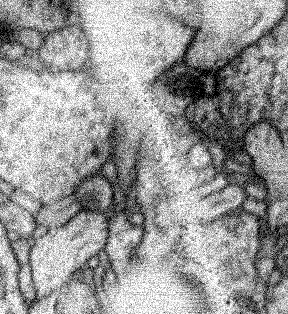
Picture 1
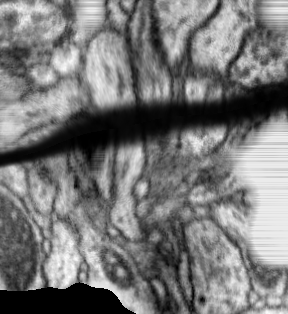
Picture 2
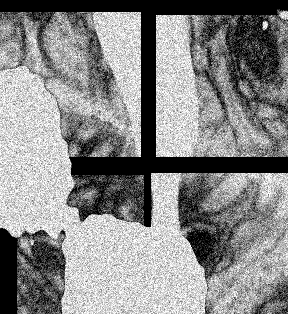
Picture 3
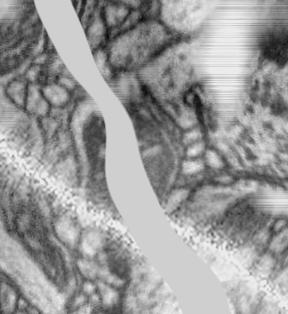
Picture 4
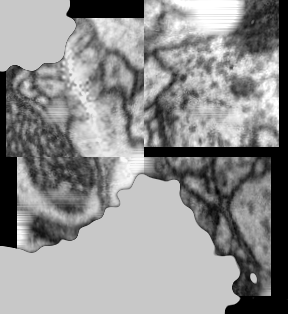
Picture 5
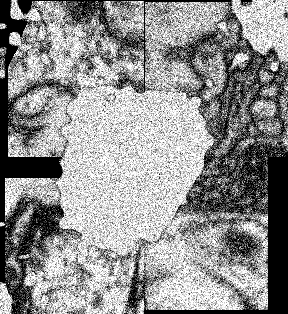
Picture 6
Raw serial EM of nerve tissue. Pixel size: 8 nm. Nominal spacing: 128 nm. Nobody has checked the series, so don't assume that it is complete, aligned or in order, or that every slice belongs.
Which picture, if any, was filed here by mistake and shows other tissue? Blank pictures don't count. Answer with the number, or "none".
none

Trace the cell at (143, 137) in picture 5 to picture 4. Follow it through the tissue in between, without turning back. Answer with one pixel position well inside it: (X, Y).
(183, 64)

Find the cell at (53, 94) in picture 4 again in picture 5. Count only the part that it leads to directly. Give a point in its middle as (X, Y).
(48, 87)

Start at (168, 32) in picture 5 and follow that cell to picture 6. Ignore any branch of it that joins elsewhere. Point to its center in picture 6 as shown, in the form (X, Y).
(124, 23)

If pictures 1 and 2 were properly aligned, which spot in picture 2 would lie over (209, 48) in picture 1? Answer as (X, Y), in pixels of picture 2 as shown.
(223, 30)

